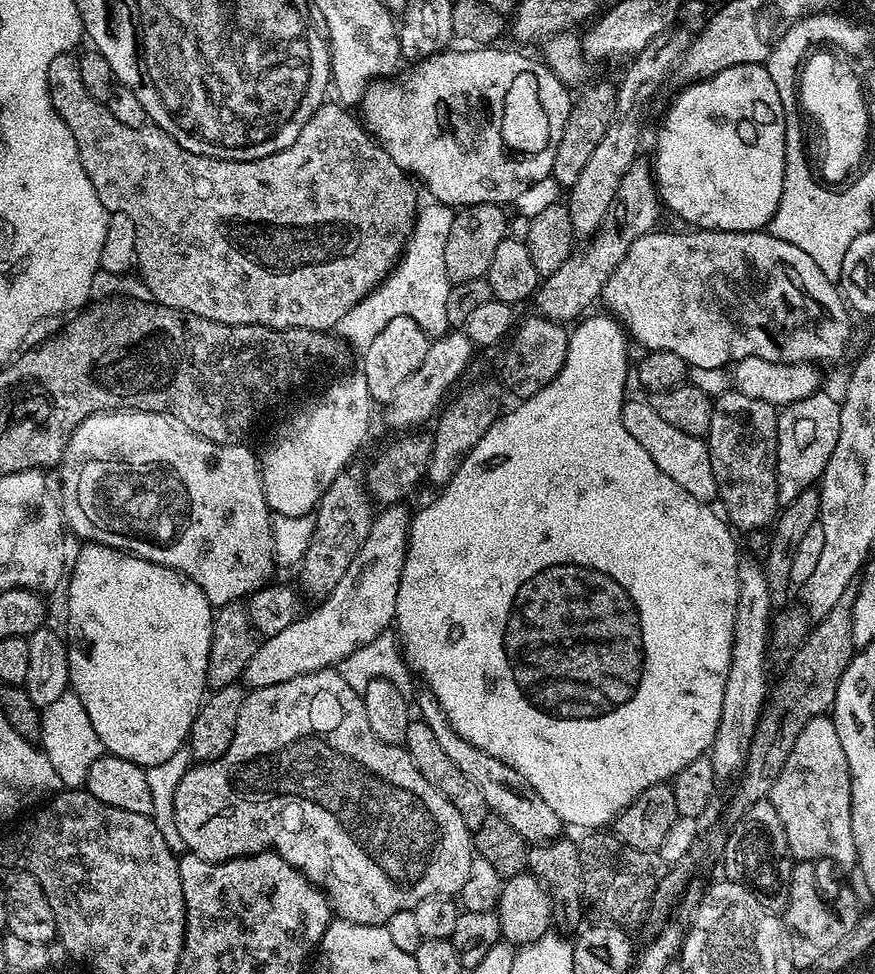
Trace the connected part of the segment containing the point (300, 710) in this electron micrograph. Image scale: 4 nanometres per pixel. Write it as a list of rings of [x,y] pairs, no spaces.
[[[336,670],[307,672],[277,685],[251,689],[245,695],[244,705],[238,714],[238,726],[234,742],[230,742],[230,750],[226,750],[226,754],[217,760],[193,763],[178,783],[178,788],[174,790],[174,820],[187,851],[203,860],[232,860],[236,856],[253,856],[255,852],[276,851],[283,860],[290,862],[290,866],[302,872],[311,884],[324,889],[324,895],[339,919],[355,924],[384,926],[390,918],[394,918],[394,914],[407,912],[426,898],[455,897],[470,874],[470,862],[474,855],[474,836],[466,822],[462,822],[462,814],[458,814],[447,798],[430,786],[426,778],[422,778],[418,766],[414,766],[403,746],[382,742],[382,738],[370,730],[363,695],[355,692]]]

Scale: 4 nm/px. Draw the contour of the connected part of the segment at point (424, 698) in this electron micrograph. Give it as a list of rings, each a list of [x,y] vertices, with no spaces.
[[[418,692],[415,693],[416,700],[414,696],[414,708],[415,711],[416,708],[420,711],[417,712],[419,719],[424,720],[430,730],[434,730],[434,738],[438,738],[443,752],[450,757],[450,762],[454,762],[454,766],[458,766],[458,770],[462,770],[462,774],[466,774],[466,778],[470,778],[470,782],[474,782],[474,786],[482,790],[482,798],[486,798],[489,813],[506,818],[506,822],[510,822],[510,826],[514,826],[514,830],[518,830],[518,834],[522,834],[526,841],[547,842],[557,839],[561,835],[562,821],[554,814],[554,810],[550,810],[550,806],[546,806],[542,794],[534,791],[524,781],[522,774],[518,774],[518,770],[486,754],[486,750],[478,750],[478,746],[466,742],[466,738],[462,738],[454,730],[454,726],[450,726],[447,714],[432,692]]]

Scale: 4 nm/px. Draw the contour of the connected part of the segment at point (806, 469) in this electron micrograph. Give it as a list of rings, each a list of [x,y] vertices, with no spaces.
[[[821,390],[815,392],[813,396],[802,398],[793,404],[785,404],[779,409],[776,421],[778,422],[778,450],[776,451],[776,485],[778,486],[778,498],[781,505],[794,502],[794,498],[798,498],[798,494],[802,494],[807,488],[813,487],[823,477],[826,466],[830,462],[830,454],[834,454],[834,446],[838,442],[838,430],[840,429],[840,404],[832,396],[827,396],[827,391]]]

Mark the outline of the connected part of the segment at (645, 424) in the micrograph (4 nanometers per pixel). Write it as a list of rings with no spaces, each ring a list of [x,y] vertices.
[[[628,398],[624,401],[622,422],[626,426],[626,430],[630,430],[630,434],[634,434],[634,439],[642,442],[642,446],[646,446],[646,454],[650,454],[650,458],[654,458],[658,470],[662,470],[662,474],[674,478],[674,482],[678,482],[678,486],[682,486],[682,490],[694,494],[694,498],[699,500],[715,501],[717,499],[716,483],[714,482],[714,470],[710,466],[707,443],[701,437],[686,434],[682,430],[670,426],[670,422],[658,418],[658,414],[652,409],[652,405],[647,399],[636,399],[640,398]]]

